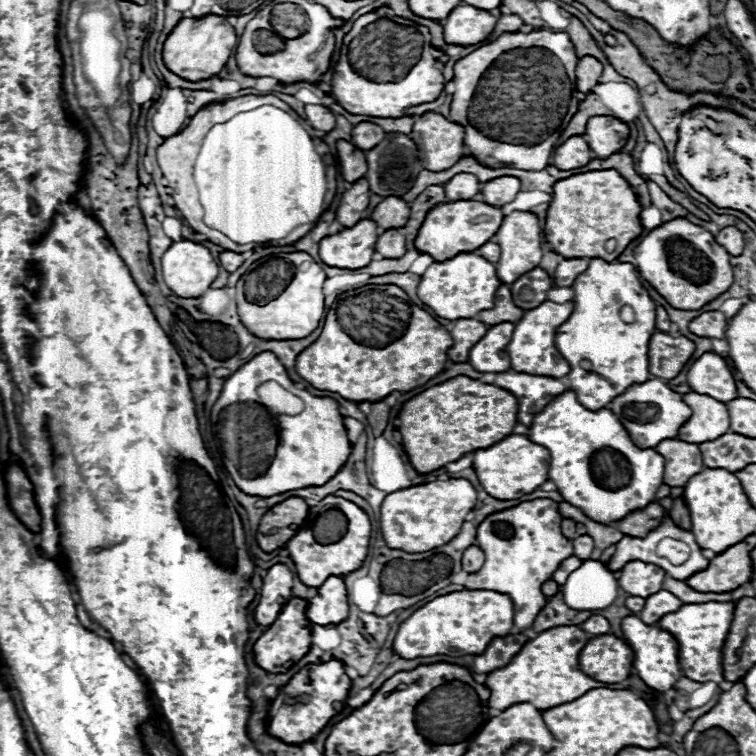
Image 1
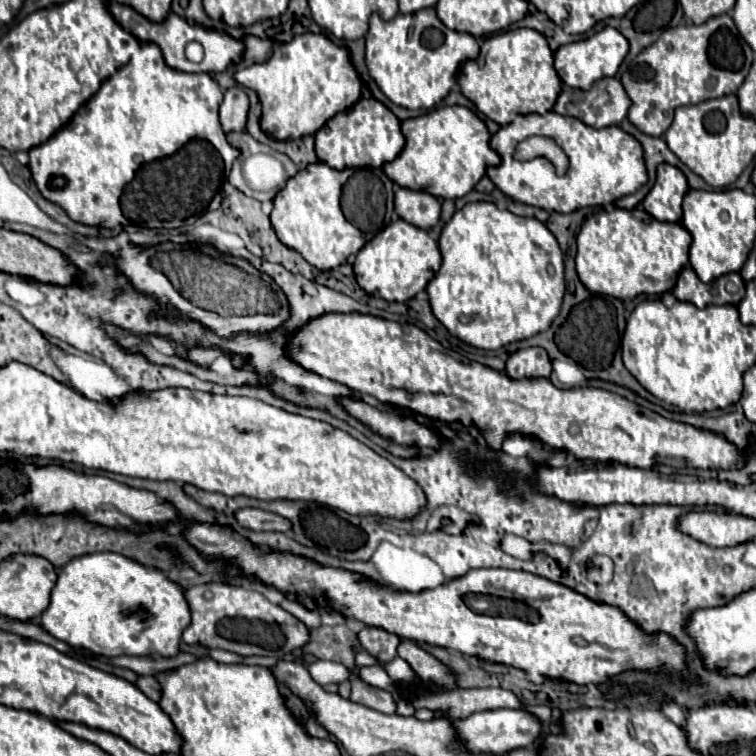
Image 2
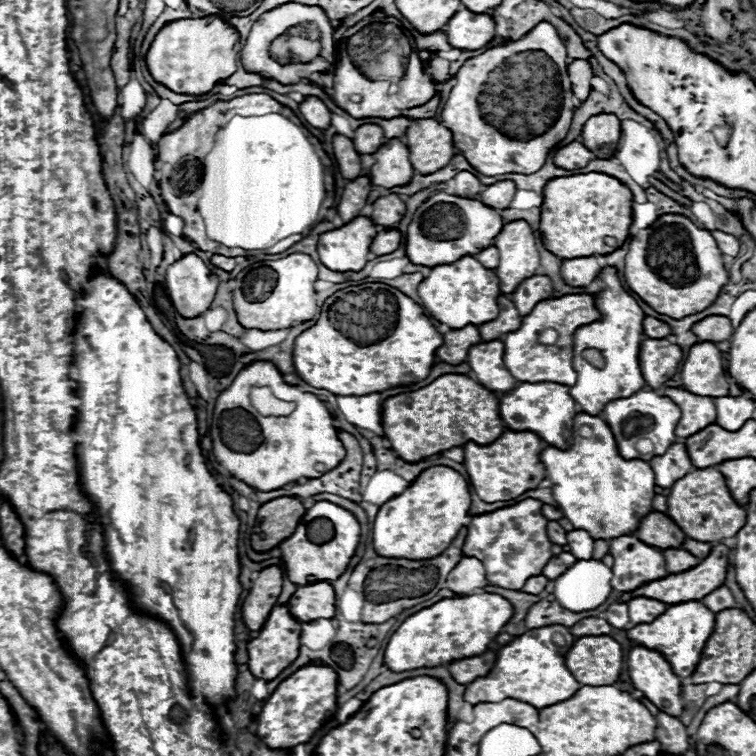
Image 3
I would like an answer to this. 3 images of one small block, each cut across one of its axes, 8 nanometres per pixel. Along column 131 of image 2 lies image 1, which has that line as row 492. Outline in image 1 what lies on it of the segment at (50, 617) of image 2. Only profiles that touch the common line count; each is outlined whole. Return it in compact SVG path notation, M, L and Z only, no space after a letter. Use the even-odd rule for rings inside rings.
M572 390L560 394L558 398L554 398L532 422L530 430L528 430L528 438L544 448L548 448L550 452L550 466L548 466L548 478L556 484L558 492L562 494L564 502L580 508L590 520L598 522L598 524L610 524L610 522L618 522L622 518L626 518L628 514L642 510L644 506L648 506L650 502L654 502L656 490L662 484L662 476L664 476L664 458L654 450L642 450L638 446L634 446L634 442L630 440L628 432L624 430L624 426L620 424L620 420L616 418L616 414L612 414L610 410L602 408L602 410L586 410L576 394Z

